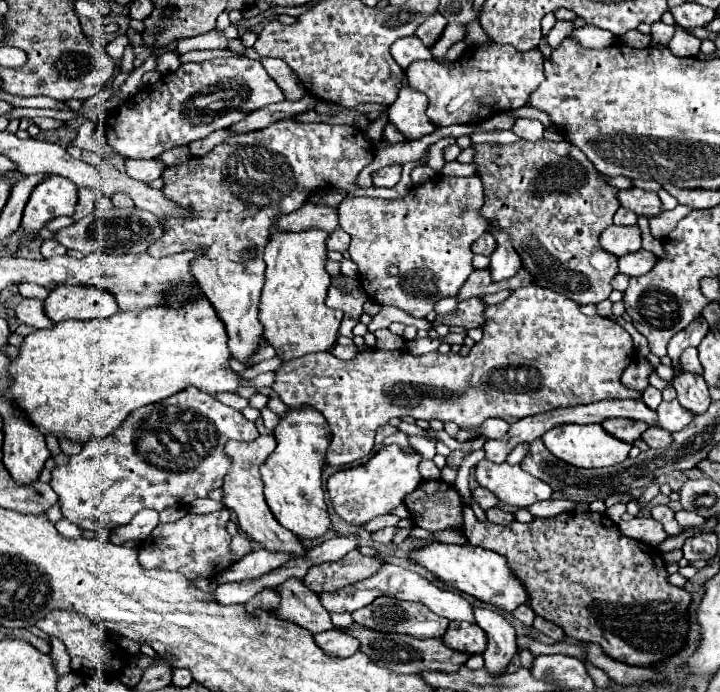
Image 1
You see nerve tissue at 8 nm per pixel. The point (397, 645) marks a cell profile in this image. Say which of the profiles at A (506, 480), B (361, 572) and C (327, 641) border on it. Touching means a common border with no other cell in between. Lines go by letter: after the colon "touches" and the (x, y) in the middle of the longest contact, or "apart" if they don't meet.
A: apart
B: apart
C: touches (354, 638)

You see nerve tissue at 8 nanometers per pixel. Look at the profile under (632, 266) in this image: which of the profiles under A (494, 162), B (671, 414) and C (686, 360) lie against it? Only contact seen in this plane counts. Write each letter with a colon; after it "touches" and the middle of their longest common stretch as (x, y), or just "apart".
A: touches (617, 265)
B: apart
C: apart

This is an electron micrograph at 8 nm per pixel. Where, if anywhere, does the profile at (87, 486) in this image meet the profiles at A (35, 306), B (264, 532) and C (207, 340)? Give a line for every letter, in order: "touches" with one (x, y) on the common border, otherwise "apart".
A: apart
B: touches (230, 457)
C: touches (150, 404)

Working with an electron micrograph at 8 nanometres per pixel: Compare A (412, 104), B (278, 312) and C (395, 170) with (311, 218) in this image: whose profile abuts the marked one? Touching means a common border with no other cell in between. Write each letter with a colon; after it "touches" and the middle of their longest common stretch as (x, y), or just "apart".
A: apart
B: touches (303, 229)
C: apart

